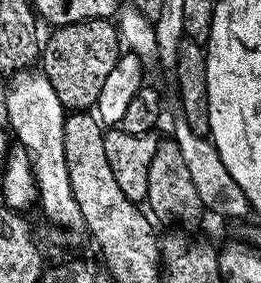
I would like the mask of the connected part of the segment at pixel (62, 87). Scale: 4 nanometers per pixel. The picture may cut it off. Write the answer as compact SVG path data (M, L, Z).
M111 18L87 19L57 27L51 33L53 35L46 39L42 47L42 70L50 85L54 85L58 101L62 101L69 112L95 108L106 76L114 70L122 54L117 24Z

